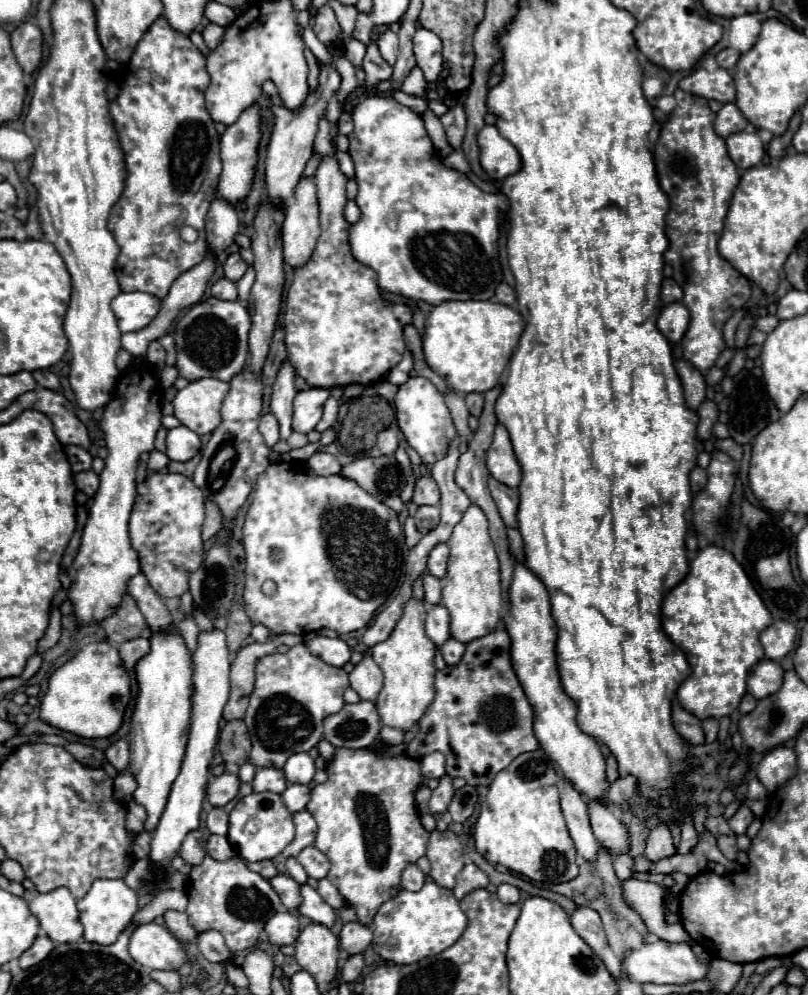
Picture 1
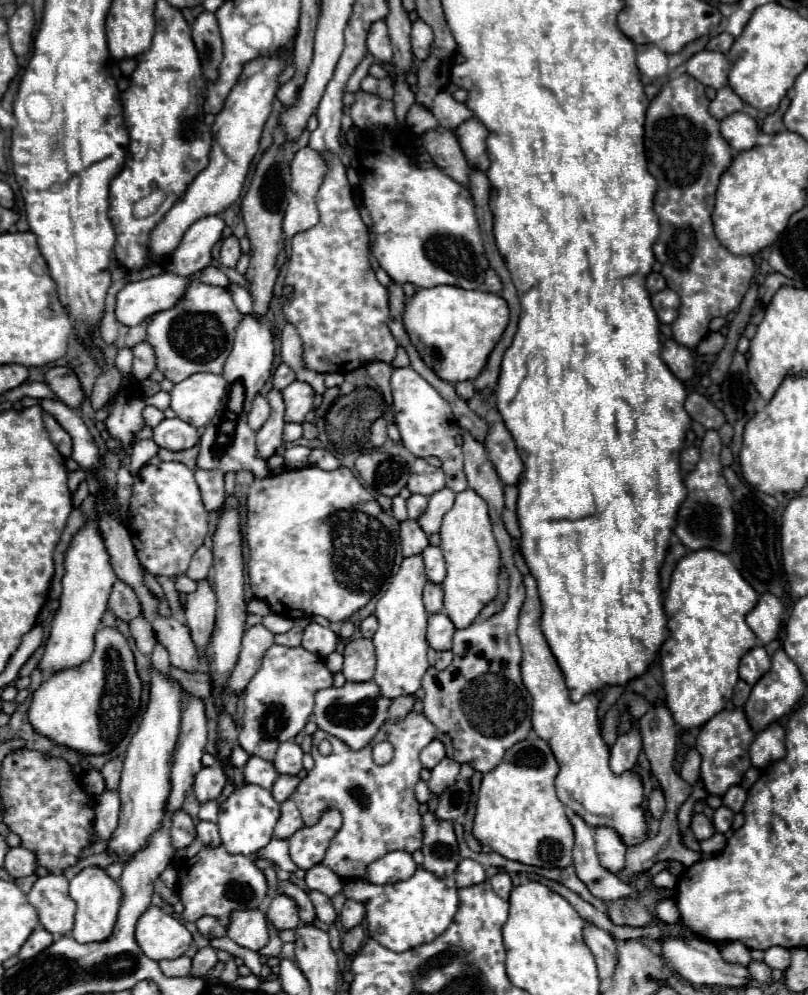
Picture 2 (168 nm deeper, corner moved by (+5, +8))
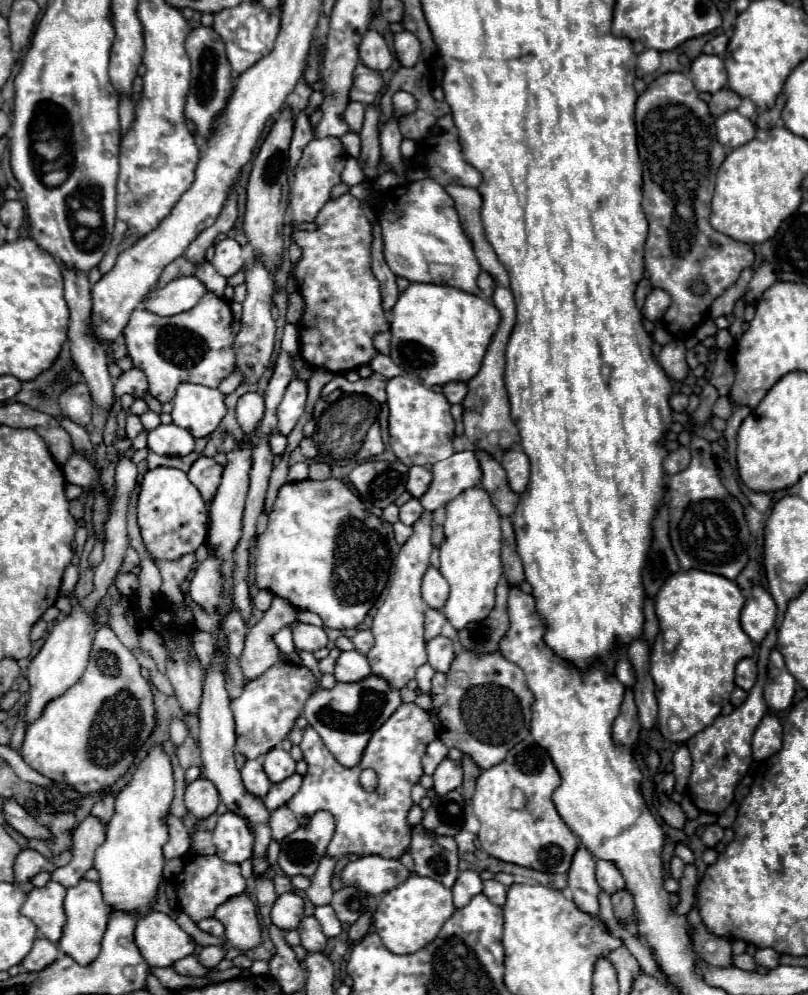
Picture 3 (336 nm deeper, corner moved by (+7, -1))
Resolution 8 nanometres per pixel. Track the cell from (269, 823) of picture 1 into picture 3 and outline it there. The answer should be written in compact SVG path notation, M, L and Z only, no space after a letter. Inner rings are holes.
M226 812L218 818L218 824L212 832L212 842L218 848L216 854L222 860L240 864L252 856L254 836L242 816Z

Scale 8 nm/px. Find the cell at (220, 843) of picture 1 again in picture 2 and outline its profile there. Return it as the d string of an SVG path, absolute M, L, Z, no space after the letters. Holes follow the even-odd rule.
M200 821L198 827L198 839L208 845L208 847L218 847L222 841L220 841L220 835L218 835L218 825L216 823L210 823L210 821Z

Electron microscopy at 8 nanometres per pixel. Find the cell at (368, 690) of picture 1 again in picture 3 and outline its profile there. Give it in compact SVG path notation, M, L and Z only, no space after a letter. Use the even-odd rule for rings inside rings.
M352 650L352 652L340 652L334 668L334 676L338 682L356 682L366 676L370 676L370 664L364 654Z

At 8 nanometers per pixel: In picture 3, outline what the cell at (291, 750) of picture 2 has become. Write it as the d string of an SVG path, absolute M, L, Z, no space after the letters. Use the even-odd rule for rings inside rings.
M276 746L264 756L264 772L270 782L282 782L296 772L296 762L286 750Z

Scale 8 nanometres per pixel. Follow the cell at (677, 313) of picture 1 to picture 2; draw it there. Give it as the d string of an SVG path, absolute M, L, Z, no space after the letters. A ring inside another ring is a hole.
M664 289L652 295L652 307L658 315L658 319L662 323L672 323L678 317L678 307L680 307L680 299L678 293L674 293L672 289Z

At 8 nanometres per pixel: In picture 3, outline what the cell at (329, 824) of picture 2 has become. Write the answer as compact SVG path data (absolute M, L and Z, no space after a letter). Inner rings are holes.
M316 812L312 820L300 826L296 832L288 834L280 842L278 866L286 876L312 876L318 868L320 858L326 854L326 848L334 836L334 816L330 812Z

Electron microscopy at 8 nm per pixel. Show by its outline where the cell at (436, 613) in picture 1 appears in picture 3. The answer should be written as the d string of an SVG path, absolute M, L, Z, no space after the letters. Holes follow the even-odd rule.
M438 636L434 640L430 640L426 644L428 650L428 664L436 670L436 672L448 672L452 660L454 660L454 644L450 638Z

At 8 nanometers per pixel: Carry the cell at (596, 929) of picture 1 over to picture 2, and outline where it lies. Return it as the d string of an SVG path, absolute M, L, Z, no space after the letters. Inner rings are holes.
M586 921L584 941L586 941L588 949L592 951L592 955L596 957L600 979L610 977L614 973L614 965L616 965L616 945L614 945L612 935L608 931L596 927L594 923Z

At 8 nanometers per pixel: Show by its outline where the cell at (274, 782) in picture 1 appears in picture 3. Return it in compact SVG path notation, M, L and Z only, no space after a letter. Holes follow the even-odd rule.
M262 758L246 760L240 774L242 774L242 782L244 782L248 792L252 792L254 796L260 796L260 798L264 798L268 794L270 780L268 780L268 776L266 776L266 772L262 768Z

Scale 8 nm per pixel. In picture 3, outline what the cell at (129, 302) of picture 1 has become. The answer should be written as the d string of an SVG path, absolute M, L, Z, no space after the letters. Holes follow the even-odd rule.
M180 276L164 288L150 292L144 298L144 306L158 316L174 316L196 306L204 292L208 290L196 276Z

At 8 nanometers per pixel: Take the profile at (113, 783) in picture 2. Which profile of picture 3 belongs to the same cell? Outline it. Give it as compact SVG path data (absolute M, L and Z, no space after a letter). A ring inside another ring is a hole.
M106 794L102 800L98 800L92 808L92 816L96 816L102 824L108 824L114 816L114 796Z

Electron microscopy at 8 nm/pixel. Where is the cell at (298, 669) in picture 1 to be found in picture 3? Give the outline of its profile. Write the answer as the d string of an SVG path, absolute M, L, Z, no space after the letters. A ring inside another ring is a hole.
M278 662L262 676L248 680L244 692L230 702L236 722L236 752L244 754L248 760L256 760L274 746L278 746L292 730L294 720L300 716L304 702L314 690L314 674L308 668L292 662Z

